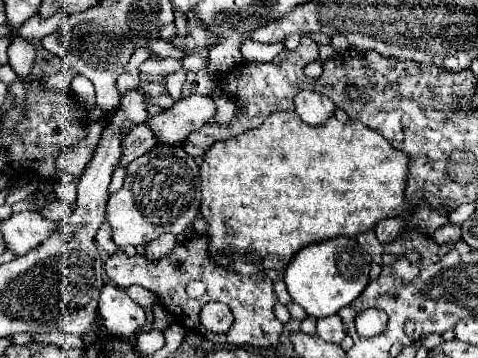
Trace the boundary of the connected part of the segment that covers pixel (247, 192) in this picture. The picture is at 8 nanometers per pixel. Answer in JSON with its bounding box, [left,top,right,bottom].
[200,113,406,275]

